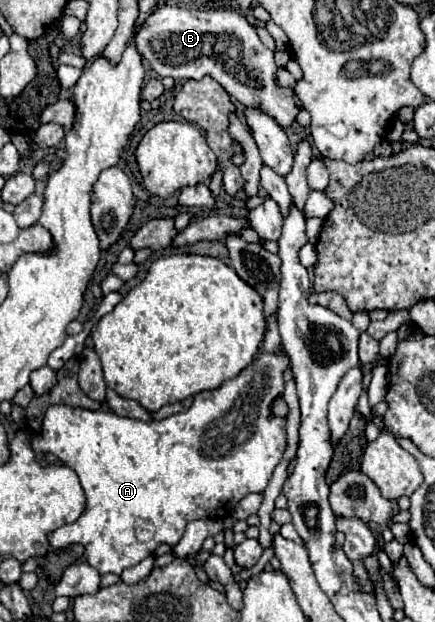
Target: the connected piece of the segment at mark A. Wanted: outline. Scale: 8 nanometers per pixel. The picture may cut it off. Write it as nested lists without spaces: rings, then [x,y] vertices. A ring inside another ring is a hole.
[[[259,352],[257,358],[233,380],[227,380],[223,382],[219,388],[215,390],[205,390],[205,392],[199,392],[195,398],[193,398],[193,404],[187,412],[179,412],[179,414],[173,414],[165,420],[151,420],[151,422],[141,422],[141,420],[133,420],[133,418],[121,418],[117,416],[115,412],[101,412],[101,410],[83,410],[83,408],[73,408],[73,406],[65,406],[65,404],[59,404],[59,406],[49,406],[45,416],[43,416],[43,424],[41,424],[41,431],[36,433],[29,431],[31,436],[31,450],[35,452],[35,460],[39,464],[43,464],[43,458],[47,454],[53,454],[57,460],[61,460],[65,466],[73,468],[75,474],[79,476],[79,482],[85,490],[85,510],[83,514],[73,522],[73,524],[65,524],[53,532],[47,534],[47,542],[49,542],[49,548],[51,550],[59,550],[59,548],[65,548],[69,544],[83,544],[85,546],[85,558],[91,566],[95,566],[99,570],[99,574],[121,574],[125,568],[133,568],[135,564],[139,564],[145,556],[149,556],[159,544],[169,544],[169,546],[175,546],[183,532],[185,532],[185,526],[191,522],[191,520],[199,520],[199,518],[227,518],[233,514],[233,508],[237,506],[237,502],[241,498],[245,498],[247,494],[251,492],[263,492],[269,478],[273,476],[273,470],[275,466],[279,464],[283,452],[285,452],[285,420],[283,418],[269,418],[271,412],[269,412],[269,404],[279,396],[283,394],[283,370],[289,368],[289,358],[285,354],[269,354],[269,352]],[[137,518],[145,518],[149,520],[153,526],[155,526],[155,536],[149,540],[149,542],[139,542],[135,538],[135,520]]]

